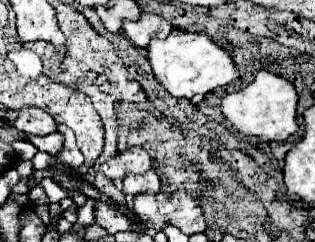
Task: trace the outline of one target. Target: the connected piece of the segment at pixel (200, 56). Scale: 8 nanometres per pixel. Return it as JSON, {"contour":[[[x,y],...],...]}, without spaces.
{"contour":[[[174,29],[166,39],[152,39],[152,43],[148,45],[148,53],[156,79],[160,79],[166,91],[174,97],[192,99],[196,93],[206,95],[218,87],[232,83],[238,77],[234,61],[228,55],[228,51],[224,51],[204,33]]]}

